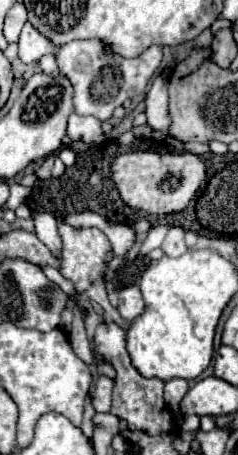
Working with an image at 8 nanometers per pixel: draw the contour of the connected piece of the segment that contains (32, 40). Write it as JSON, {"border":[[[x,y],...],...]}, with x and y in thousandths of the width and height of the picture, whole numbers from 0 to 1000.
{"border":[[[122,48],[88,66],[88,79],[80,79],[71,101],[80,101],[80,127],[105,141],[164,136],[172,123],[231,114],[223,97],[189,79],[172,79]]]}

